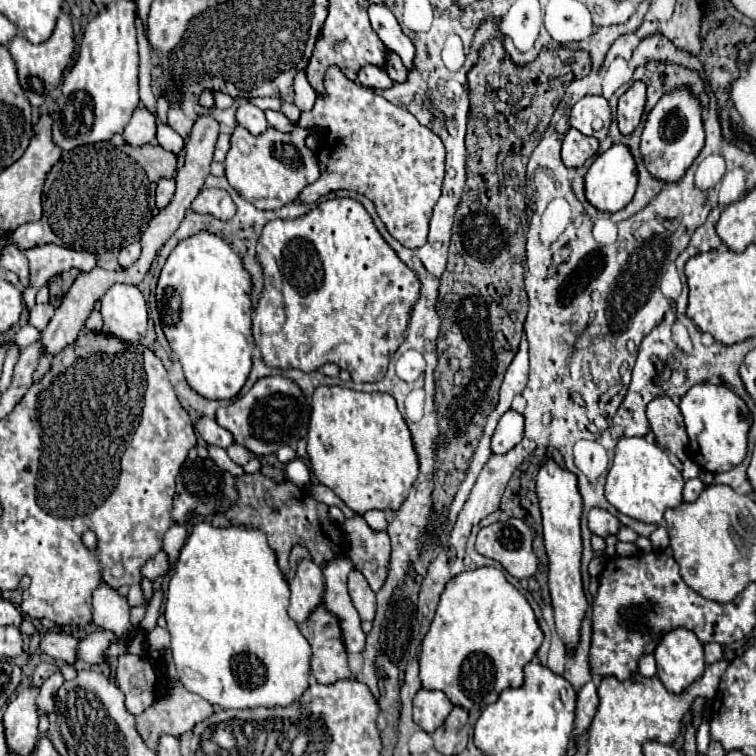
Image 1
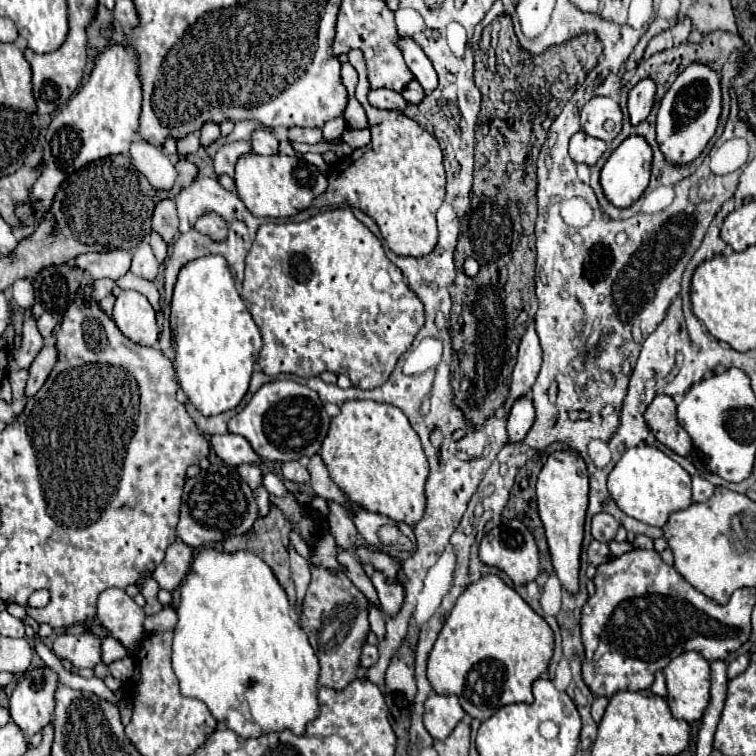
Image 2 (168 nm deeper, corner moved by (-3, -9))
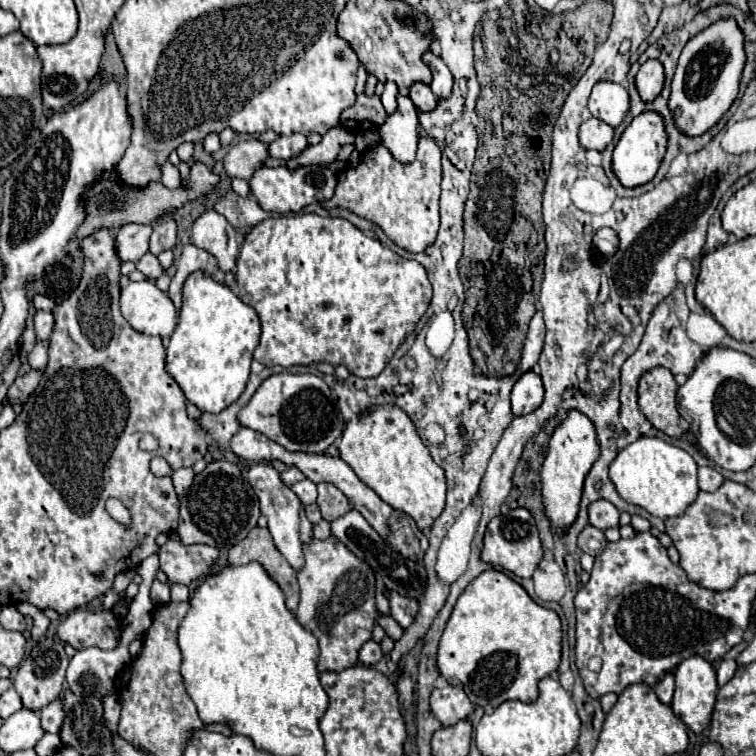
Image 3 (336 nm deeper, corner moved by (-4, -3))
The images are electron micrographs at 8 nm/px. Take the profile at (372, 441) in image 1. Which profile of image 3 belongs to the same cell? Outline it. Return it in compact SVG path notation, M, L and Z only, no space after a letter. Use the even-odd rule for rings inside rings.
M378 405L348 421L338 443L340 459L352 467L384 503L408 513L418 529L426 529L442 513L446 499L444 471L432 461L428 447L416 433L414 421L394 405Z

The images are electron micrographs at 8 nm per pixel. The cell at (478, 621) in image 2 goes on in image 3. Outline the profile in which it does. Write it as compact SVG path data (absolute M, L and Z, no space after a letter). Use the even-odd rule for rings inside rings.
M488 569L458 597L438 647L438 669L450 685L464 685L474 705L498 707L508 699L534 701L538 681L560 665L560 617L536 605L508 575Z

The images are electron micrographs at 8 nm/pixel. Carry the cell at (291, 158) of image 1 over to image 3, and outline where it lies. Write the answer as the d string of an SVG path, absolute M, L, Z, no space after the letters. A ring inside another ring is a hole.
M260 165L250 181L250 191L256 197L258 205L264 211L272 211L272 213L298 213L300 209L304 209L310 203L320 203L324 199L330 199L330 195L334 195L334 187L336 187L336 173L328 167L296 167L296 169L288 169L286 165L280 167L266 167Z

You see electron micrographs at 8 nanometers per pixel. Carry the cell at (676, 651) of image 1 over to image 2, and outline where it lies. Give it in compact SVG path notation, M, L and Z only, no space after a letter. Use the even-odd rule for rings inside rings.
M687 651L679 657L675 657L665 669L663 669L665 677L667 677L667 689L669 689L669 695L667 695L667 703L669 703L669 709L673 713L673 717L677 719L683 719L687 723L693 723L693 721L699 721L709 705L709 663L695 651Z

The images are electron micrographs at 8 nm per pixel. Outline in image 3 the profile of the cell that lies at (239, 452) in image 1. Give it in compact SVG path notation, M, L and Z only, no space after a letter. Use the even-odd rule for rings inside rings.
M256 463L248 469L248 481L254 487L254 493L260 499L260 511L262 515L268 517L268 529L272 533L272 539L278 547L278 551L284 555L284 559L294 567L294 571L304 569L304 553L302 553L302 541L298 533L300 525L300 499L282 483L280 473L266 465L266 463Z

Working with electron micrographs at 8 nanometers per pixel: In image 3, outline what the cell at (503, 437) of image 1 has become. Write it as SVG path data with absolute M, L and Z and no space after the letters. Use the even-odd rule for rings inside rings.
M532 371L524 373L512 389L512 413L516 417L528 415L542 405L542 399L544 399L544 387L540 375Z

